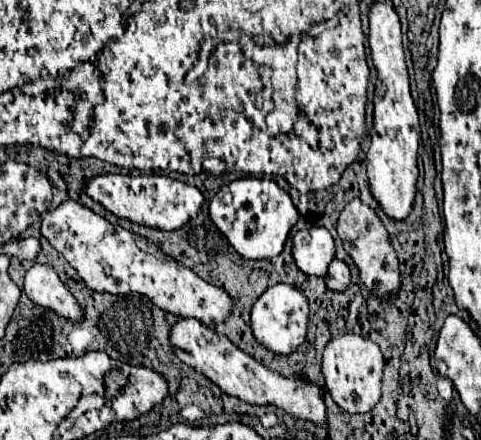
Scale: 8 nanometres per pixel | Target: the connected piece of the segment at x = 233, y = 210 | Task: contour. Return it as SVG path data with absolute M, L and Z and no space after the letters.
M245 178L223 186L209 204L209 220L227 236L229 244L243 258L261 260L275 258L283 250L289 230L297 222L297 208L287 192L283 192L273 180Z

